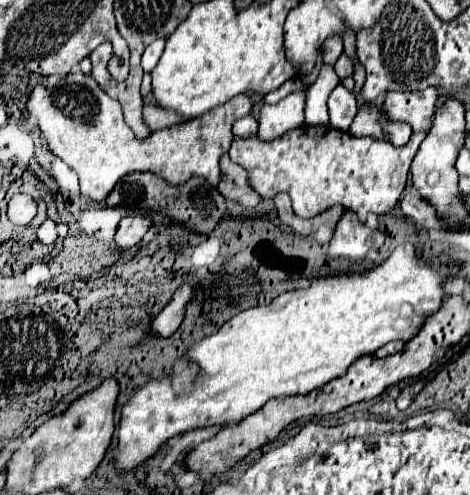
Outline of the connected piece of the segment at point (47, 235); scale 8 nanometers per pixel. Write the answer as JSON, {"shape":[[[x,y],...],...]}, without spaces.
{"shape":[[[47,219],[39,229],[37,229],[37,239],[45,245],[53,245],[57,241],[57,229],[51,219]]]}

